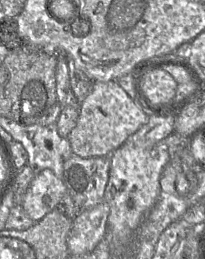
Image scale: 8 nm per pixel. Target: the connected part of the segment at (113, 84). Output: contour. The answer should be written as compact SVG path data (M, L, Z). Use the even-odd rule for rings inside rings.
M118 81L96 82L80 101L77 123L68 141L73 153L81 157L109 156L144 126L148 119L149 115L120 87Z

